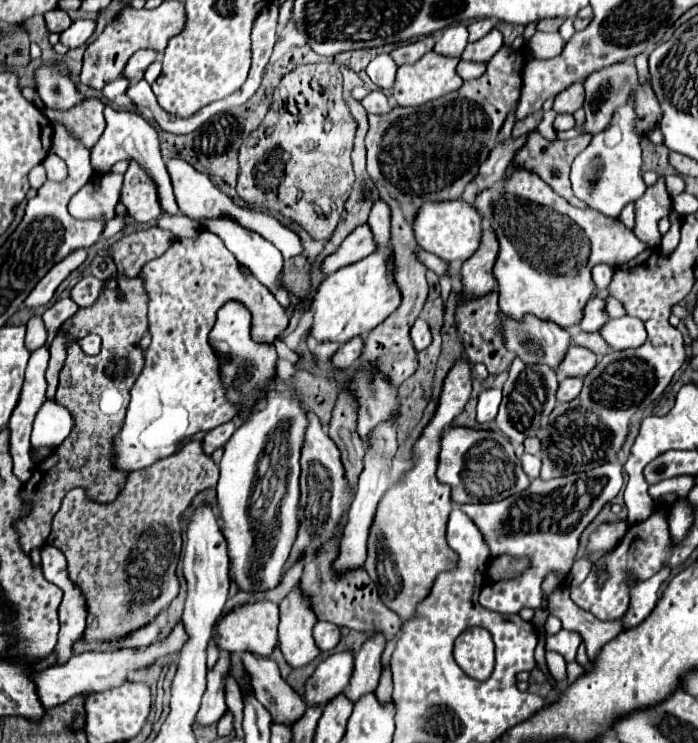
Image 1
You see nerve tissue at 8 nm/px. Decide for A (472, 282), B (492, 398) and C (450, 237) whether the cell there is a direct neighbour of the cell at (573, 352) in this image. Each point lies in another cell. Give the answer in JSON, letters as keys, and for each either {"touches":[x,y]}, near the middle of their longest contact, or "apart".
{"A":"apart","B":"apart","C":"apart"}

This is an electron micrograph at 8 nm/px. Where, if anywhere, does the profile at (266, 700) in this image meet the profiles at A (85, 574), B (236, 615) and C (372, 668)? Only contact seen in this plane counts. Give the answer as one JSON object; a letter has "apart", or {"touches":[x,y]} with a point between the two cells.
{"A":"apart","B":{"touches":[249,651]},"C":"apart"}

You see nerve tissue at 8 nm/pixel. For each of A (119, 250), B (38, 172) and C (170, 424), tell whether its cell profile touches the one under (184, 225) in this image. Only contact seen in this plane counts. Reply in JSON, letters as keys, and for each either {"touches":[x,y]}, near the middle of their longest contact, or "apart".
{"A":{"touches":[167,230]},"B":"apart","C":{"touches":[190,238]}}

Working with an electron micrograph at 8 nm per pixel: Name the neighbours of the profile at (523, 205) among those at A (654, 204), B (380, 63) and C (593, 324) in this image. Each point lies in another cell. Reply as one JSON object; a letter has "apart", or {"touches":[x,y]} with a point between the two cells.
{"A":{"touches":[639,239]},"B":"apart","C":{"touches":[583,308]}}

